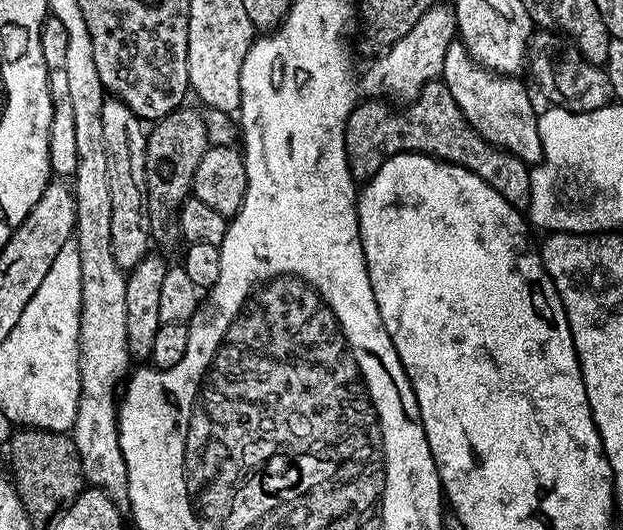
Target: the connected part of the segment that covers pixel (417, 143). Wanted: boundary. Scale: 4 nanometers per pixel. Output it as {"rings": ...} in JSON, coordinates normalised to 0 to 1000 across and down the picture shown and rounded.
{"rings":[[[693,155],[674,170],[652,200],[629,200],[608,185],[589,185],[571,194],[554,230],[554,291],[563,334],[587,343],[624,298],[645,287],[674,287],[751,317],[766,336],[785,343],[817,389],[835,396],[852,391],[852,317],[809,279],[787,272],[740,215],[740,200],[727,192],[727,177],[709,157]]]}

